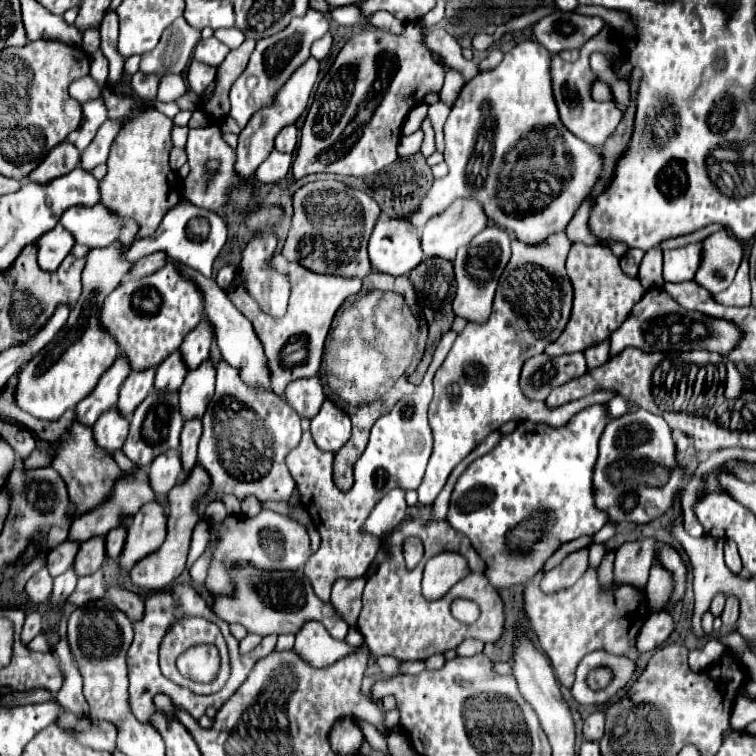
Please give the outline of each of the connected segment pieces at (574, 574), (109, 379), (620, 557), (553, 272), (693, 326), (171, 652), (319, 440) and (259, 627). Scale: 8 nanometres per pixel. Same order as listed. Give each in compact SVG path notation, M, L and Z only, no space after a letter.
M579 549L571 555L567 555L561 565L557 565L555 569L551 569L543 581L541 581L541 587L545 589L545 593L557 593L559 589L565 589L565 587L571 587L589 567L589 561L587 561L587 549Z
M119 355L115 359L115 363L105 371L105 375L99 379L97 389L87 395L81 403L77 403L75 407L75 417L81 425L85 427L93 427L95 421L99 419L101 413L105 413L107 409L115 407L117 403L117 393L121 383L127 379L129 375L129 363L123 361L123 357Z
M652 538L620 546L615 551L615 585L633 585L635 589L645 589L655 553L655 540Z
M555 233L539 245L523 245L523 241L513 239L511 259L499 279L489 321L483 325L467 323L457 335L445 363L435 375L435 395L429 405L433 453L425 479L417 489L421 505L431 505L435 501L453 467L485 441L491 431L497 431L499 425L507 421L543 421L563 427L577 414L569 413L569 403L557 409L559 413L549 411L543 403L551 387L563 385L587 371L583 353L569 353L553 359L543 353L549 343L561 337L571 317L573 289L565 271L569 247L571 241L567 241L563 233Z
M657 288L657 291L647 291L634 307L631 315L623 324L613 332L610 337L609 356L613 357L623 351L626 347L635 347L645 353L671 353L671 351L693 351L693 349L707 349L717 351L721 355L729 353L737 341L739 341L739 329L731 325L729 321L711 319L705 315L687 311L681 307L667 291Z
M183 617L183 619L177 621L177 623L169 629L169 633L165 635L165 639L163 639L163 643L161 643L159 649L159 664L163 675L167 679L171 679L173 683L177 683L177 685L181 685L181 687L187 687L187 689L191 689L193 693L199 693L199 695L211 695L211 693L217 693L217 691L225 685L225 681L227 681L227 677L229 677L229 655L223 655L223 657L221 657L219 673L217 673L215 681L211 681L211 683L195 683L195 681L191 681L191 679L185 679L185 677L179 675L179 671L177 671L177 667L175 667L175 661L177 661L177 657L179 657L183 651L187 651L187 649L191 649L191 647L195 647L195 645L201 645L201 643L215 645L217 649L227 649L225 639L223 639L219 627L217 627L215 623L209 623L209 621L197 619L197 617Z
M325 401L317 417L311 419L311 435L321 451L337 453L351 437L351 419L331 401Z
M251 567L233 569L235 595L233 597L215 597L213 611L225 619L227 623L241 623L249 633L257 635L281 635L281 633L297 633L307 621L319 621L325 625L331 637L345 639L349 625L339 619L335 607L331 603L319 601L307 581L303 571L257 571Z

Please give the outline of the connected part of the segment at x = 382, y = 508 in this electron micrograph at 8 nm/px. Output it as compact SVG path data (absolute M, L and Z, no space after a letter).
M393 489L387 493L371 511L369 519L363 525L363 533L375 535L379 539L387 537L391 529L395 529L403 519L407 517L407 505L405 505L405 491Z

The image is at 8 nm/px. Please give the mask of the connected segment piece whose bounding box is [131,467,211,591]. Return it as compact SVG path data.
M195 467L191 471L191 475L187 475L183 481L179 481L169 497L169 523L167 523L167 537L165 543L149 557L145 557L143 561L139 561L133 571L131 571L131 581L135 587L141 589L167 589L185 569L185 561L187 561L187 553L189 553L189 541L191 541L191 531L195 527L197 513L195 513L195 499L199 499L201 495L205 495L211 489L211 481L207 477L207 473L201 467Z

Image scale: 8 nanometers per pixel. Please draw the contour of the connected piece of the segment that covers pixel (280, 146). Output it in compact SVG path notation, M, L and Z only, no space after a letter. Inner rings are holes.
M287 125L275 137L275 149L283 153L293 153L298 144L298 129L296 125Z

